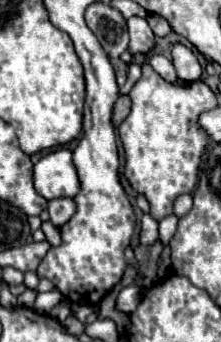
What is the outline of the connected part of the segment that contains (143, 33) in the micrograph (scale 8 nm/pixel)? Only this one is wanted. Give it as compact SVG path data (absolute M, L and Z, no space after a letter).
M131 17L131 19L127 19L127 29L129 29L129 51L131 51L133 55L135 55L135 53L147 55L147 53L155 47L153 31L151 31L151 27L147 25L145 19L141 19L141 17Z

